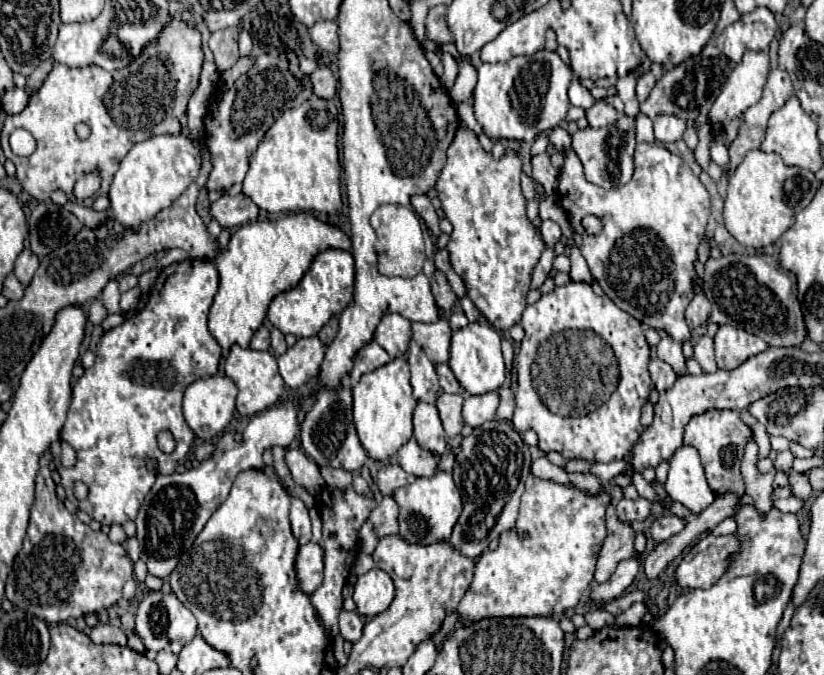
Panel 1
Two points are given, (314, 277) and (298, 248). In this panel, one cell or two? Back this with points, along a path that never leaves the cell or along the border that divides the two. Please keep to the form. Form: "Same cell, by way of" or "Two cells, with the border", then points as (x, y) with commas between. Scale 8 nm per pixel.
Two cells, with the border (269, 308), (271, 300), (277, 294), (294, 288), (301, 281), (309, 266), (311, 266), (313, 258), (319, 252), (329, 248), (351, 251)

